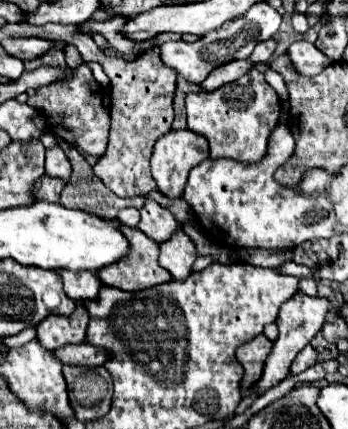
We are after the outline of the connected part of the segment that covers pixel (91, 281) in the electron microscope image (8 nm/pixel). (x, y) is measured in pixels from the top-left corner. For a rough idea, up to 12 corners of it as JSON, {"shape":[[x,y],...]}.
{"shape":[[57,271],[71,299],[97,297],[99,277],[81,271]]}

